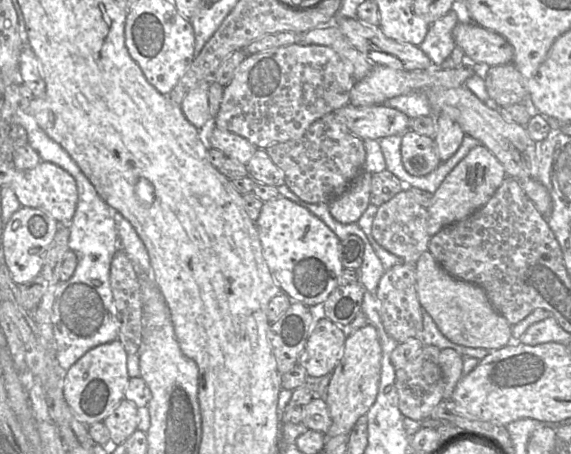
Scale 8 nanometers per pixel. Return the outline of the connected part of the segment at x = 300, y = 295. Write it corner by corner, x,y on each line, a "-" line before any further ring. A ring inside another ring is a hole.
282,196
263,202
255,223
263,257
282,291
307,307
323,304
344,270
337,235
309,210

